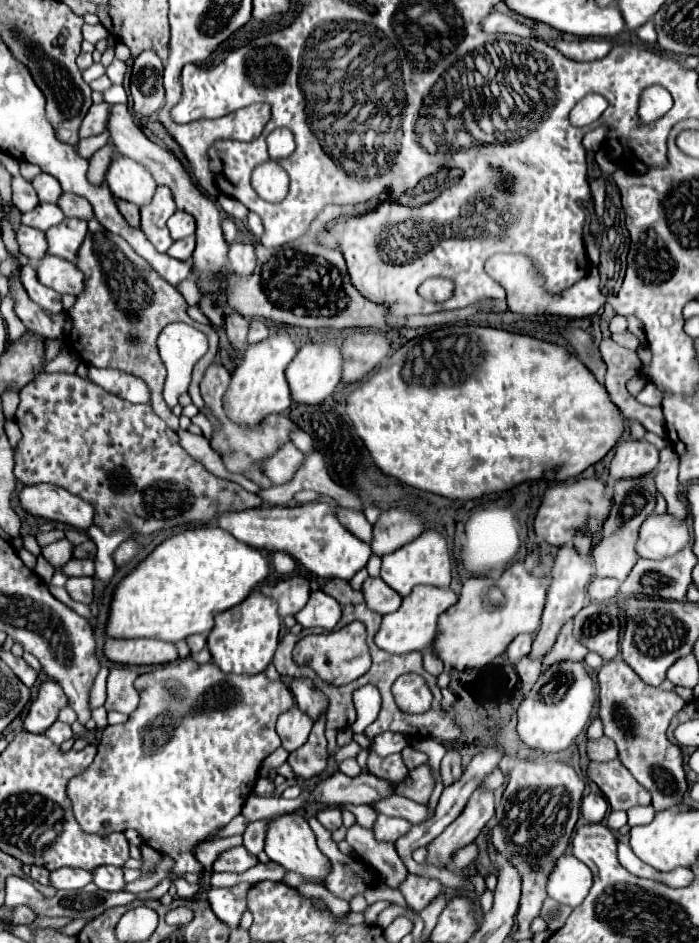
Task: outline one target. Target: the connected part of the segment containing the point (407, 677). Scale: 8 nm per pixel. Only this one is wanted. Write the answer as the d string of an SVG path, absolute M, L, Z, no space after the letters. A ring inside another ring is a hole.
M402 674L392 684L396 706L406 714L424 714L432 706L432 692L418 674Z

